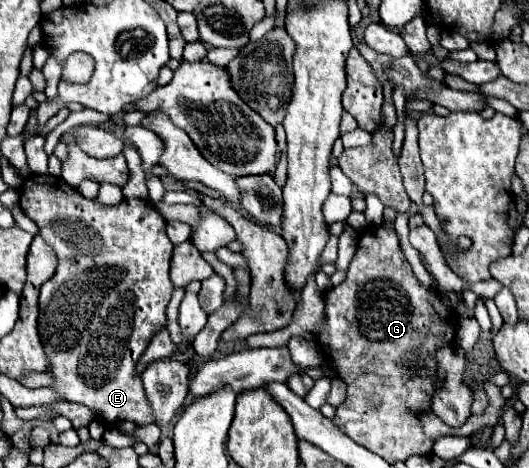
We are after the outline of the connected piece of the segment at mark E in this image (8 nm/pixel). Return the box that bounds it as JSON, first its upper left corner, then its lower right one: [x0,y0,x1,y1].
[19,174,173,424]

